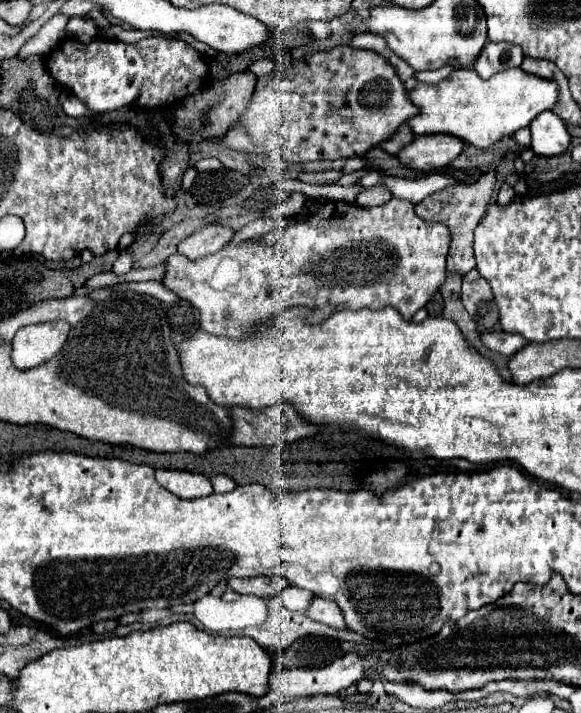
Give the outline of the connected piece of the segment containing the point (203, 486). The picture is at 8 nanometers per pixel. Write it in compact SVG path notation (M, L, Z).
M157 469L157 483L171 491L181 499L197 499L213 493L213 487L205 475L197 475L191 471L173 471L173 469Z

